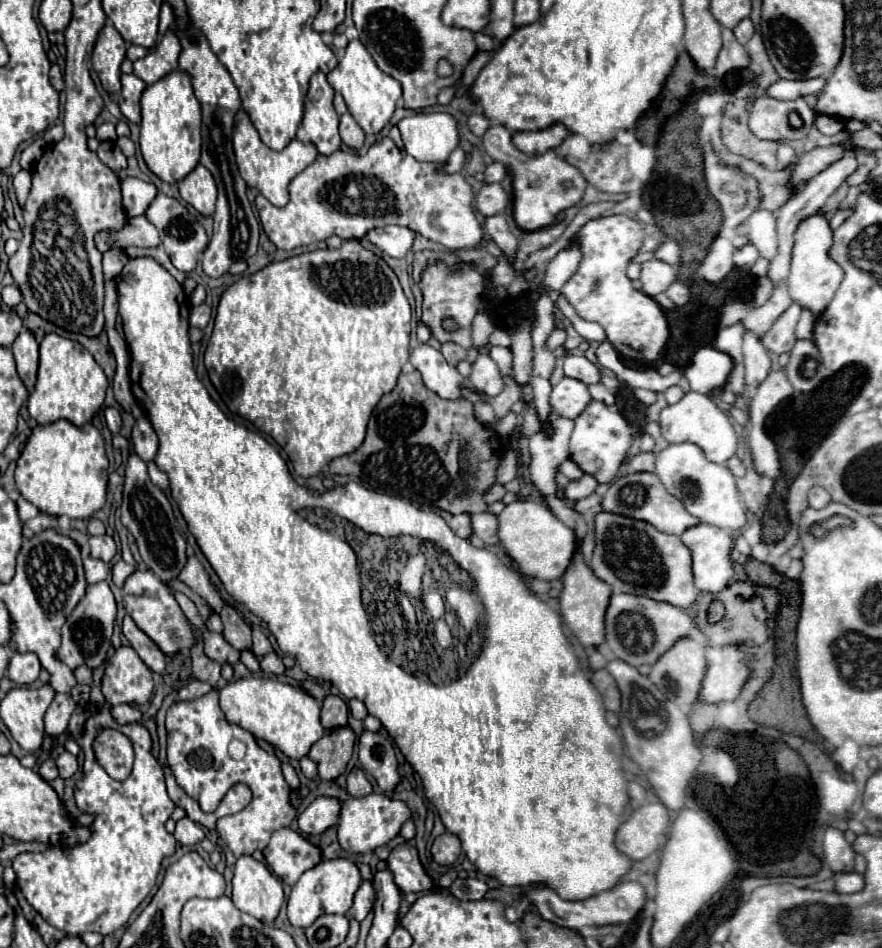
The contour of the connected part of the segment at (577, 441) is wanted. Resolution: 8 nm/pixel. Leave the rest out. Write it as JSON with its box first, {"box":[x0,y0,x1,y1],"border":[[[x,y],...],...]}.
{"box":[569,400,633,484],"border":[[[591,400],[581,416],[575,418],[575,430],[571,434],[569,458],[587,474],[593,474],[599,484],[611,482],[617,474],[619,464],[625,460],[625,454],[631,446],[633,434],[629,432],[629,424],[619,412],[613,412],[607,404]]]}

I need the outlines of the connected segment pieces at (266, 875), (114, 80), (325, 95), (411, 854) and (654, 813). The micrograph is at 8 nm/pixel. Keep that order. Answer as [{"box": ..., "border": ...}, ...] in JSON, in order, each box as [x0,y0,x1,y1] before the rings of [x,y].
[{"box":[233,856,283,924],"border":[[[241,856],[235,862],[233,876],[233,904],[261,920],[263,924],[273,924],[283,906],[281,882],[267,870],[265,864],[251,856]]]},{"box":[91,22,127,94],"border":[[[107,22],[105,28],[99,32],[91,62],[101,80],[103,90],[109,94],[119,94],[121,90],[119,76],[121,76],[121,62],[125,58],[125,50],[127,50],[125,40],[113,28],[113,24]]]},{"box":[297,72,341,154],"border":[[[317,72],[313,74],[311,82],[309,82],[309,90],[307,90],[307,96],[305,96],[305,116],[301,120],[301,128],[297,130],[297,140],[309,144],[313,142],[317,146],[317,152],[319,154],[333,154],[335,150],[341,148],[341,138],[339,138],[339,116],[333,108],[333,88],[331,84],[327,82],[325,74],[323,72]]]},{"box":[387,844,433,892],"border":[[[399,844],[387,858],[387,868],[393,874],[393,882],[401,892],[421,892],[433,888],[423,864],[417,858],[417,850],[409,844]]]},{"box":[617,802,669,862],"border":[[[661,802],[641,806],[617,830],[617,850],[629,856],[633,862],[645,860],[659,848],[669,820],[669,810]]]}]

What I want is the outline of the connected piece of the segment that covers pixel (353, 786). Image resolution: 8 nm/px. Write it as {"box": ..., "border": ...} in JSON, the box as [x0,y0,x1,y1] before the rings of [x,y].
{"box":[347,768,373,796],"border":[[[353,768],[347,776],[347,790],[351,796],[367,796],[373,792],[371,782],[365,778],[361,768]]]}

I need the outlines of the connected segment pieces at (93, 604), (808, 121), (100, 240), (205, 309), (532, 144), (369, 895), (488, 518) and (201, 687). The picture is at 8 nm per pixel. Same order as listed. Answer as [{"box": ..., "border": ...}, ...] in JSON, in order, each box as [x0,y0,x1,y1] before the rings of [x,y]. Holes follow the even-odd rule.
[{"box":[57,582,117,670],"border":[[[107,582],[89,584],[85,596],[79,600],[79,604],[73,608],[73,612],[67,616],[61,628],[61,648],[57,650],[57,658],[71,670],[75,670],[81,664],[87,664],[89,668],[97,668],[99,664],[103,664],[109,654],[115,616],[117,616],[117,606],[109,584]]]},{"box":[749,96,815,140],"border":[[[759,96],[753,100],[749,112],[749,128],[761,140],[797,140],[809,134],[813,126],[815,112],[807,106],[803,98],[797,100],[775,100],[769,96]],[[797,112],[803,120],[801,130],[791,130],[789,114]]]},{"box":[97,216,159,252],"border":[[[135,216],[125,222],[125,228],[121,230],[109,230],[97,234],[97,250],[107,252],[113,246],[157,246],[159,232],[157,228],[147,220],[147,216]]]},{"box":[189,304,211,330],"border":[[[201,304],[201,306],[195,306],[195,308],[191,310],[189,324],[195,326],[195,328],[201,328],[201,330],[203,330],[203,328],[207,326],[209,318],[211,318],[211,308],[209,308],[207,304]]]},{"box":[513,124,567,156],"border":[[[553,124],[549,128],[543,128],[543,130],[535,130],[535,132],[515,132],[513,134],[513,144],[529,154],[529,156],[535,156],[535,154],[543,154],[555,146],[559,146],[565,136],[567,136],[567,128],[563,124]]]},{"box":[351,880,375,922],"border":[[[363,880],[359,890],[355,892],[355,902],[351,908],[351,914],[361,922],[373,908],[375,902],[375,890],[373,890],[373,882],[371,880]]]},{"box":[471,512,499,544],"border":[[[491,512],[473,514],[471,516],[471,526],[473,526],[473,532],[485,544],[499,544],[499,536],[497,536],[497,516],[493,516]]]},{"box":[177,680,211,700],"border":[[[193,680],[187,688],[183,688],[181,692],[179,692],[179,696],[177,696],[177,700],[195,700],[195,698],[199,698],[199,696],[203,696],[203,694],[207,694],[211,690],[211,686],[207,684],[207,682],[201,682],[201,680]]]}]

